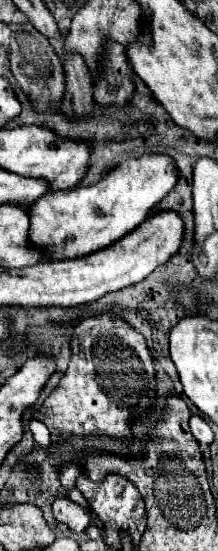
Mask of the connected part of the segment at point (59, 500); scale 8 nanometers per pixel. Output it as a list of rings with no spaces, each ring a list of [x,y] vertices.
[[[57,496],[53,500],[53,516],[57,522],[67,524],[69,530],[75,534],[83,534],[91,522],[89,514],[81,506],[77,506],[75,502],[71,502],[69,498],[63,498],[63,496]]]

